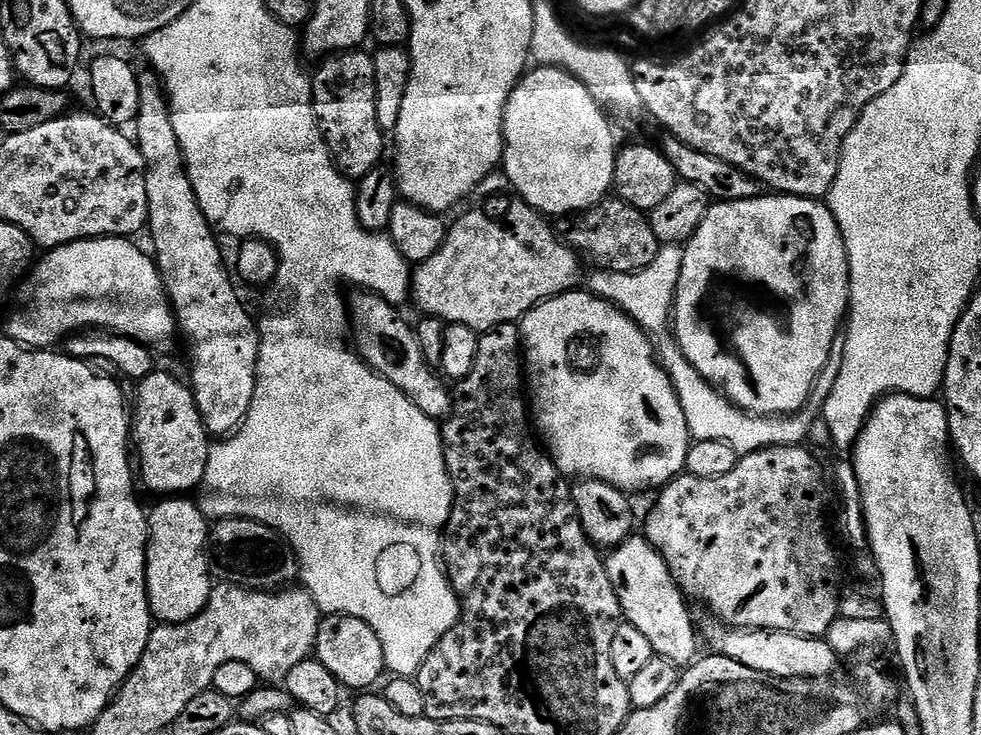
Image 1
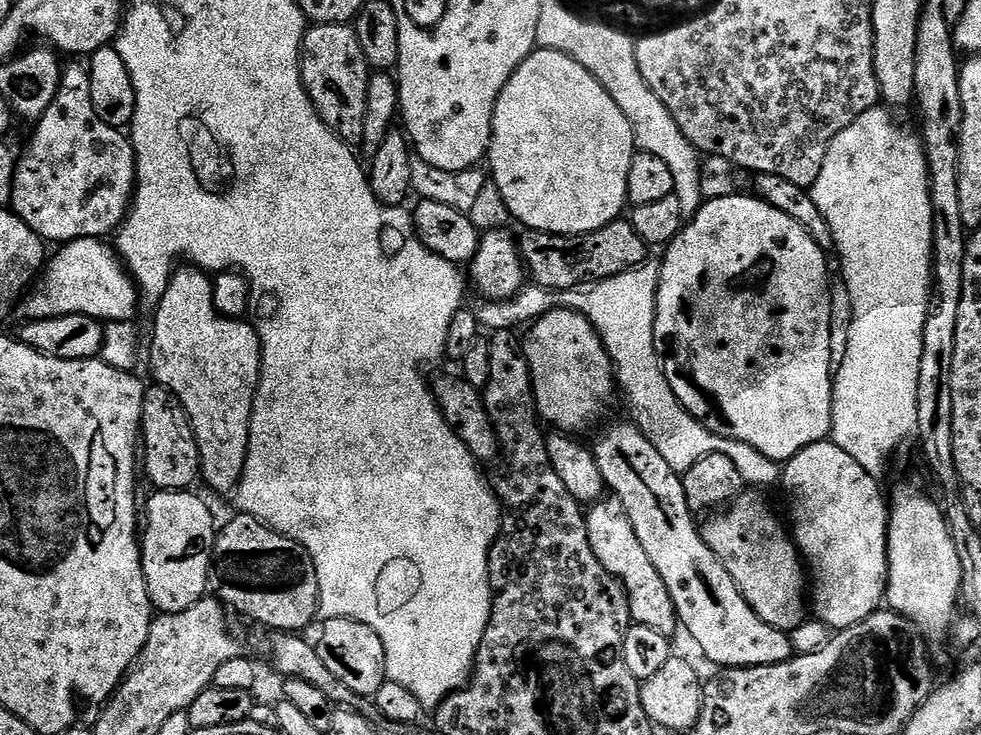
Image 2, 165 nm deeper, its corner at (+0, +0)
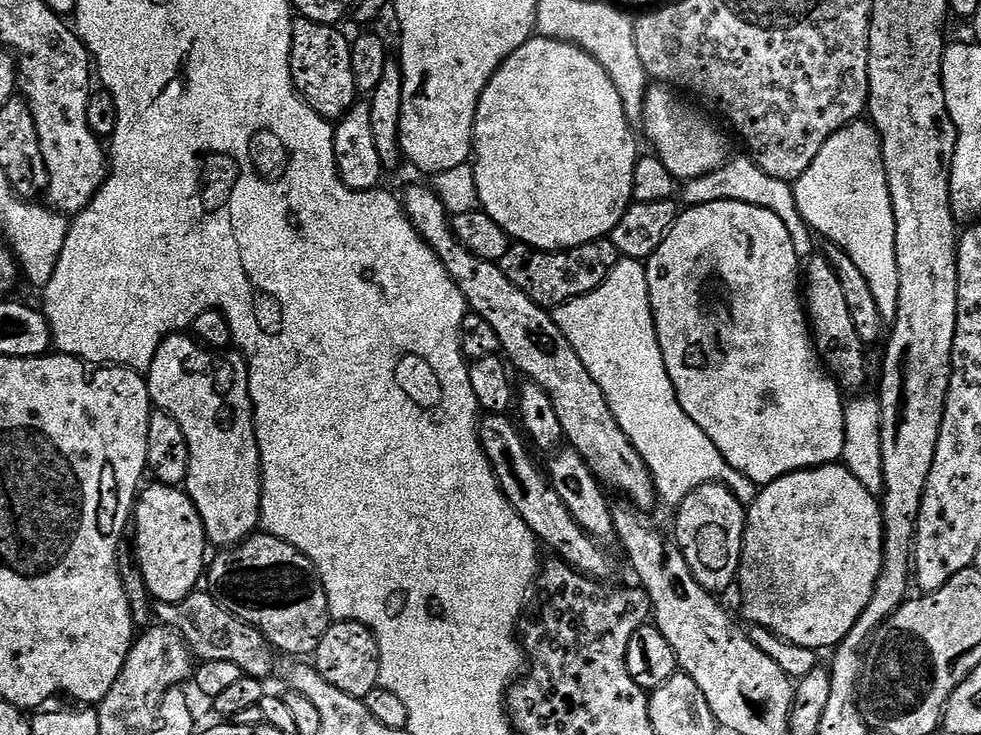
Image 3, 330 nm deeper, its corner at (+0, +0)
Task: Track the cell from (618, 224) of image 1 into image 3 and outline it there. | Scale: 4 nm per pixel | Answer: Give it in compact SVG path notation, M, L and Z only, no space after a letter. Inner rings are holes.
M605 238L563 248L561 252L541 252L526 242L512 242L506 250L506 258L498 263L502 274L506 274L506 278L522 290L522 294L531 298L539 308L551 310L582 294L590 294L590 290L598 290L598 286L610 278L610 270L618 266L621 258L618 246L614 246L611 238Z

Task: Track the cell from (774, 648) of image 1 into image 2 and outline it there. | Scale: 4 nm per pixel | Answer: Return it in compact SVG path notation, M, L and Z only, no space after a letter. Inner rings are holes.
M635 423L610 425L597 438L594 451L605 485L610 489L611 495L616 496L618 502L622 502L626 518L630 518L630 526L634 526L638 542L642 542L642 550L646 550L654 570L658 570L662 582L666 582L666 590L670 590L679 627L683 631L685 628L692 635L692 640L700 647L701 654L710 663L721 664L719 667L724 670L781 664L791 660L794 649L789 633L780 632L774 626L762 622L762 618L754 614L746 598L742 598L738 586L734 586L730 574L726 574L726 566L718 562L718 554L714 554L714 550L706 546L697 517L686 502L681 473L675 472L670 462L666 462L666 458L658 454L658 450L646 439L644 433L637 429Z

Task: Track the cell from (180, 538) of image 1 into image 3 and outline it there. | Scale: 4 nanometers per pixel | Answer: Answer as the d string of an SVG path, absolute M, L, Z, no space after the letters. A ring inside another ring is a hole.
M157 483L141 491L134 505L134 528L135 524L135 556L151 599L161 604L177 604L191 592L197 591L199 584L196 583L199 580L201 583L206 572L210 545L202 518L187 491Z

